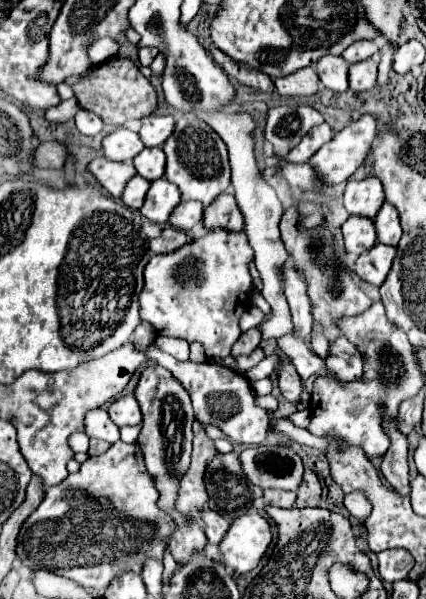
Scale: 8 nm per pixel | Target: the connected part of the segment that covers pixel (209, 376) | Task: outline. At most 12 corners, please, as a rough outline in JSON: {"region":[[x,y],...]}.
{"region":[[151,346],[191,396],[195,418],[261,444],[269,414],[245,376]]}

